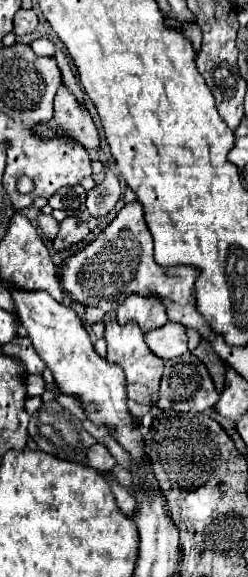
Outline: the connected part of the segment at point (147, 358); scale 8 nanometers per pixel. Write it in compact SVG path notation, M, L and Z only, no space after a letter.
M111 320L105 324L105 340L107 340L107 362L119 364L127 378L127 396L141 404L153 404L157 400L159 380L163 374L163 360L155 356L149 346L143 340L143 332L139 326L131 324L117 324L117 320Z

